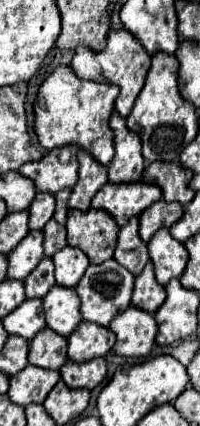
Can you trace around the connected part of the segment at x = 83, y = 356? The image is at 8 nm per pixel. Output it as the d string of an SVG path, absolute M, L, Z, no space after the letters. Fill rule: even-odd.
M82 321L68 337L68 359L74 363L104 357L114 347L114 333L106 327Z

